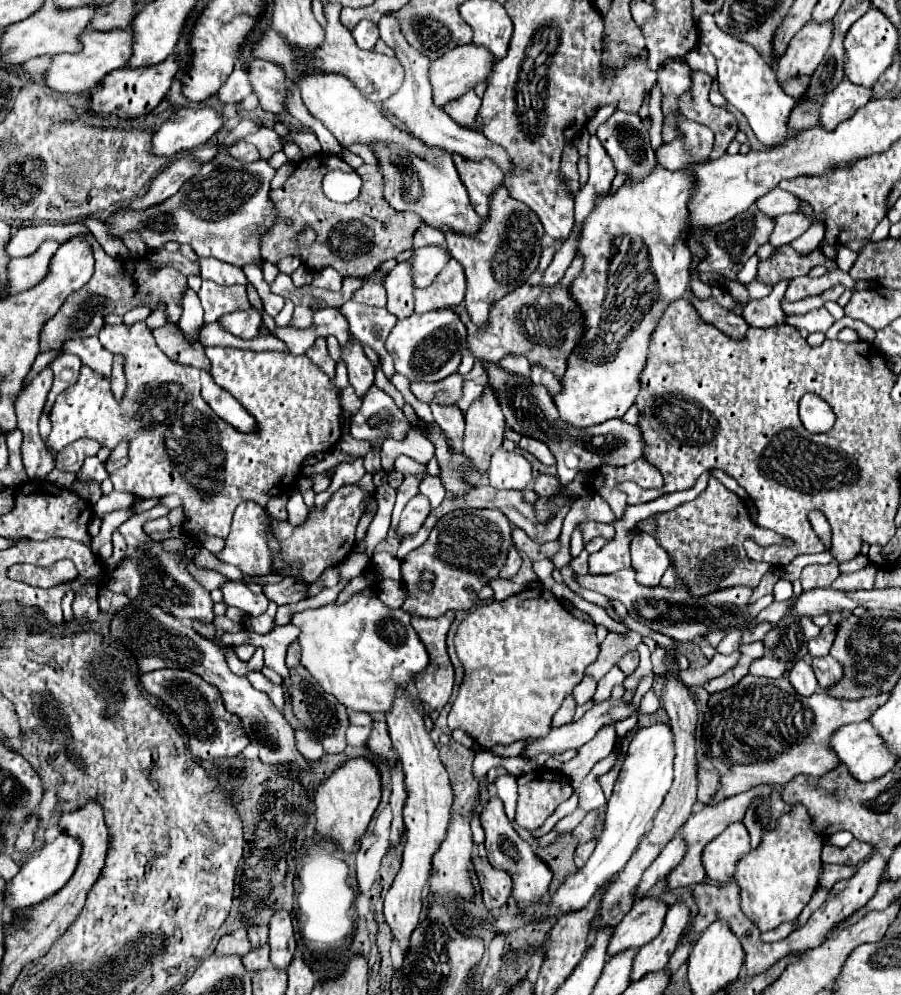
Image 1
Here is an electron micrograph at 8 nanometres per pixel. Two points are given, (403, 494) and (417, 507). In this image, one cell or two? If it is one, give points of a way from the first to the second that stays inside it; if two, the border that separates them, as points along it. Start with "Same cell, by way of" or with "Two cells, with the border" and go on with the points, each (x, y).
Two cells, with the border (396, 530), (398, 529), (398, 524), (401, 520), (401, 513), (403, 512), (405, 505), (413, 497), (415, 497), (415, 495), (420, 494)

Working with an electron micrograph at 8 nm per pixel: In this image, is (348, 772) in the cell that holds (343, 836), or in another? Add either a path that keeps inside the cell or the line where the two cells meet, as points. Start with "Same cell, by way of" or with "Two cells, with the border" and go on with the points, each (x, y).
Same cell, by way of (343, 804)

